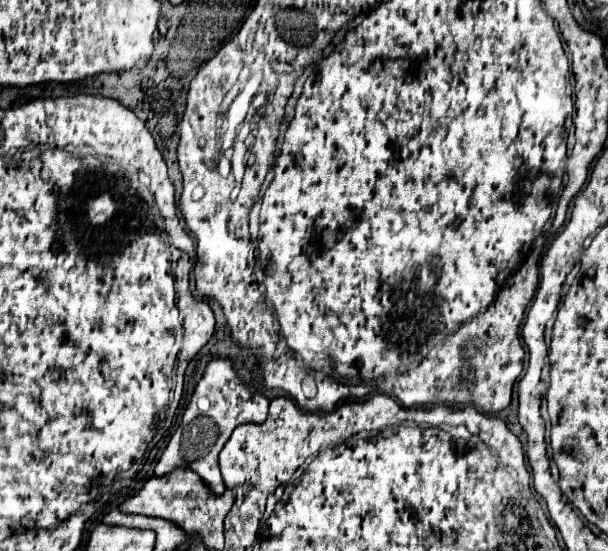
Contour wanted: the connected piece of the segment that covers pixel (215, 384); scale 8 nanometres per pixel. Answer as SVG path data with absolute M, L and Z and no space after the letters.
M224 358L212 360L206 366L204 376L196 384L196 390L186 406L182 424L170 438L160 462L156 464L156 476L164 476L178 466L192 468L210 486L214 494L222 494L226 488L218 468L218 454L222 446L228 442L236 426L246 422L264 422L266 416L268 416L266 396L258 392L250 392L236 376L230 360Z

